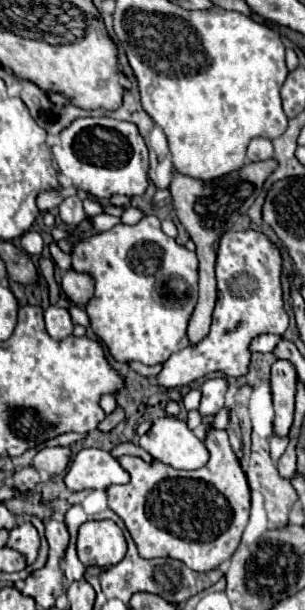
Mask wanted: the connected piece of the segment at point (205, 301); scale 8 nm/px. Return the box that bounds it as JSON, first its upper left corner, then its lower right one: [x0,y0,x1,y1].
[170,159,278,345]

